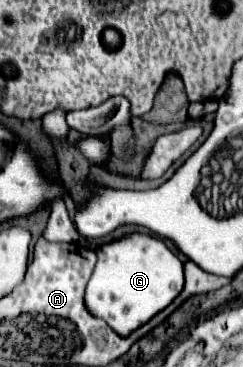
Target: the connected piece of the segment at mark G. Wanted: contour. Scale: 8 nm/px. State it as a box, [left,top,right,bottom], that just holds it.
[86,233,184,335]

